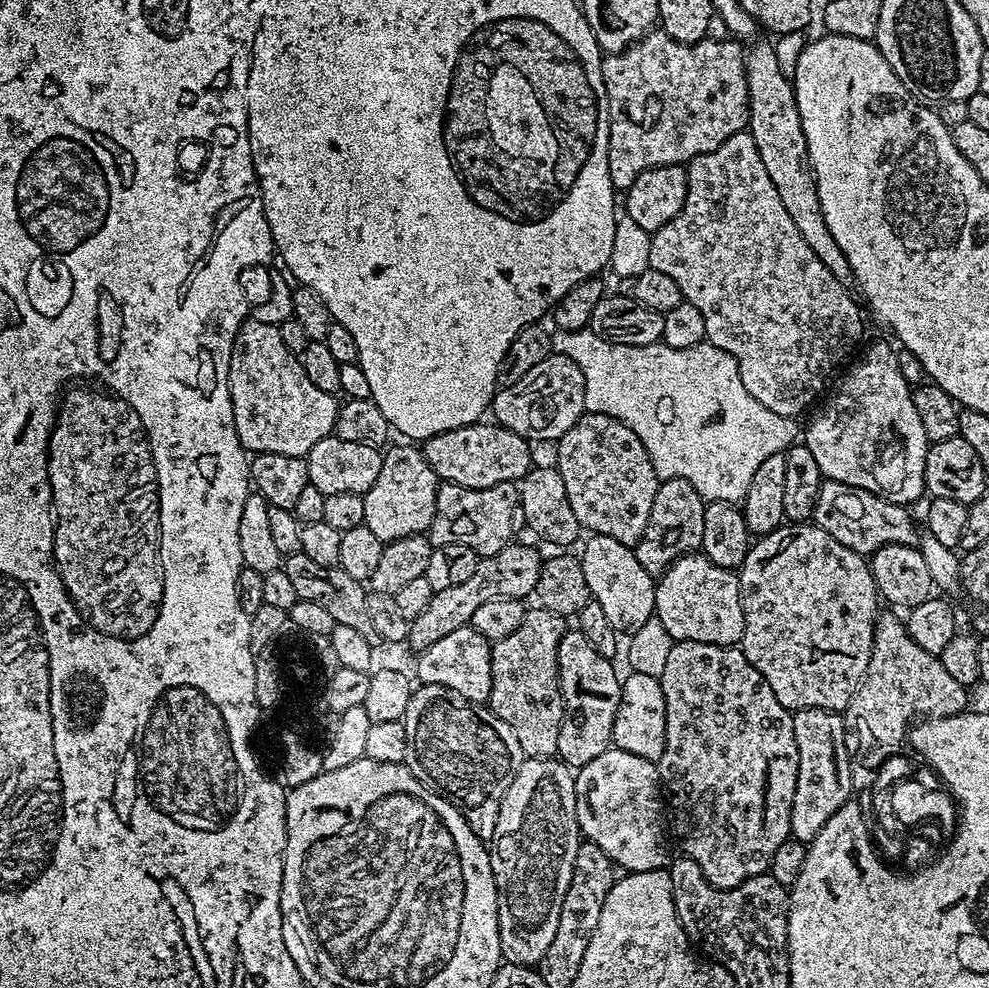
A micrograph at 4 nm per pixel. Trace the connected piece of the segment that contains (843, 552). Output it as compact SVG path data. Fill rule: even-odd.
M785 522L779 528L759 537L749 547L744 564L738 570L738 575L740 577L740 601L744 615L744 633L740 639L739 647L743 648L750 666L757 668L762 674L762 678L766 678L770 690L774 690L774 698L778 698L778 702L782 702L782 706L789 710L821 708L827 712L843 713L854 698L854 694L866 674L866 666L870 666L874 630L876 629L878 613L881 611L881 609L879 610L881 601L878 599L876 583L872 577L869 561L863 555L842 546L841 542L836 542L826 530L822 530L816 523Z

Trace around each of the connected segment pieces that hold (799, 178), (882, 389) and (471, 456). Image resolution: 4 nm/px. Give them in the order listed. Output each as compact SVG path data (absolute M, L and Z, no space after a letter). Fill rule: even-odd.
M756 44L747 49L744 57L744 71L748 74L748 126L758 154L762 154L762 166L770 174L770 182L782 198L782 206L794 218L798 234L806 238L810 250L822 258L822 262L834 274L834 278L848 282L852 280L852 271L846 262L846 254L834 242L834 234L826 226L820 209L816 175L812 173L812 163L808 160L806 134L802 130L802 118L798 114L798 102L793 81L780 69L780 60L768 44Z
M874 341L858 356L855 357L856 364L847 365L848 373L841 378L836 388L836 397L829 402L825 412L813 418L812 425L803 433L802 442L810 454L814 454L814 462L818 462L818 470L824 480L845 483L846 486L870 491L891 503L912 506L926 492L924 475L930 443L926 429L918 418L918 409L914 406L913 385L908 384L895 350L886 341Z
M495 422L467 424L458 430L446 430L423 441L422 451L437 481L467 488L489 488L502 482L519 482L532 467L533 445L514 430Z

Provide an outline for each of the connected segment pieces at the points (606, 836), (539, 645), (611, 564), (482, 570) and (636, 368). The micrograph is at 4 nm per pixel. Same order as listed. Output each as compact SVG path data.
M609 746L602 754L598 754L598 758L594 758L594 762L586 762L586 766L582 766L575 773L576 778L576 817L578 818L578 826L580 827L580 835L589 844L596 844L598 850L602 850L608 855L613 865L624 867L625 873L630 872L653 872L659 868L667 869L670 864L670 855L668 856L668 848L664 845L664 832L666 836L666 804L662 799L662 785L660 782L660 769L657 761L647 760L646 758L638 758L638 754L630 754L626 750L615 746Z
M543 606L529 607L522 626L492 644L492 685L487 707L518 738L525 757L552 758L558 750L558 730L564 721L564 699L558 674L558 642L570 631L565 617Z
M592 534L579 555L582 574L585 575L588 593L605 611L610 626L618 634L632 635L639 626L653 619L656 608L655 577L638 562L635 551L622 542L606 535Z
M509 542L505 548L498 550L498 554L486 556L474 570L474 575L459 586L449 586L447 590L438 590L432 593L430 606L418 614L408 625L407 647L423 650L434 646L438 638L446 638L454 630L471 625L474 610L485 602L498 598L514 598L524 600L531 597L536 590L536 583L540 577L542 556L539 556L528 544Z
M587 327L573 332L553 331L552 351L578 362L586 382L584 407L587 411L606 414L630 426L630 430L638 434L642 446L646 446L646 454L650 454L657 477L660 480L682 478L690 482L706 502L725 500L727 504L736 504L743 501L758 466L762 466L766 458L787 452L802 432L793 417L766 410L766 406L742 386L736 359L726 354L726 350L707 342L686 350L674 350L662 342L650 346L626 346L603 340Z

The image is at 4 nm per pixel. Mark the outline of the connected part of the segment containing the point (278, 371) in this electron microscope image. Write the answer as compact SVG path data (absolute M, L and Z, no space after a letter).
M251 318L244 321L232 343L228 385L234 410L234 426L238 430L240 445L249 453L273 452L307 457L309 450L318 442L322 442L322 438L333 435L336 426L337 397L318 390L318 386L314 386L314 382L306 378L306 370L302 370L300 358L286 350L277 325L258 322Z

